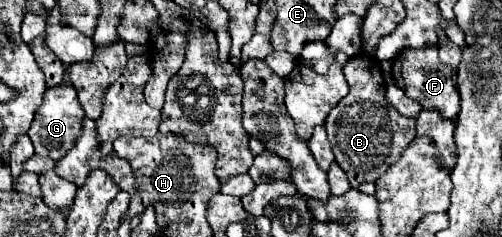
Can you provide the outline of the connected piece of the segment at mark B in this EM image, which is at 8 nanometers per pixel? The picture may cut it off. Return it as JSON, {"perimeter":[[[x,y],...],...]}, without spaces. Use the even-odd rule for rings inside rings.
{"perimeter":[[[357,54],[347,60],[343,74],[351,86],[349,94],[329,112],[325,130],[335,152],[335,162],[345,170],[353,188],[361,182],[375,182],[401,152],[415,138],[415,118],[405,118],[385,102],[385,80],[381,74],[379,60],[369,54]]]}

